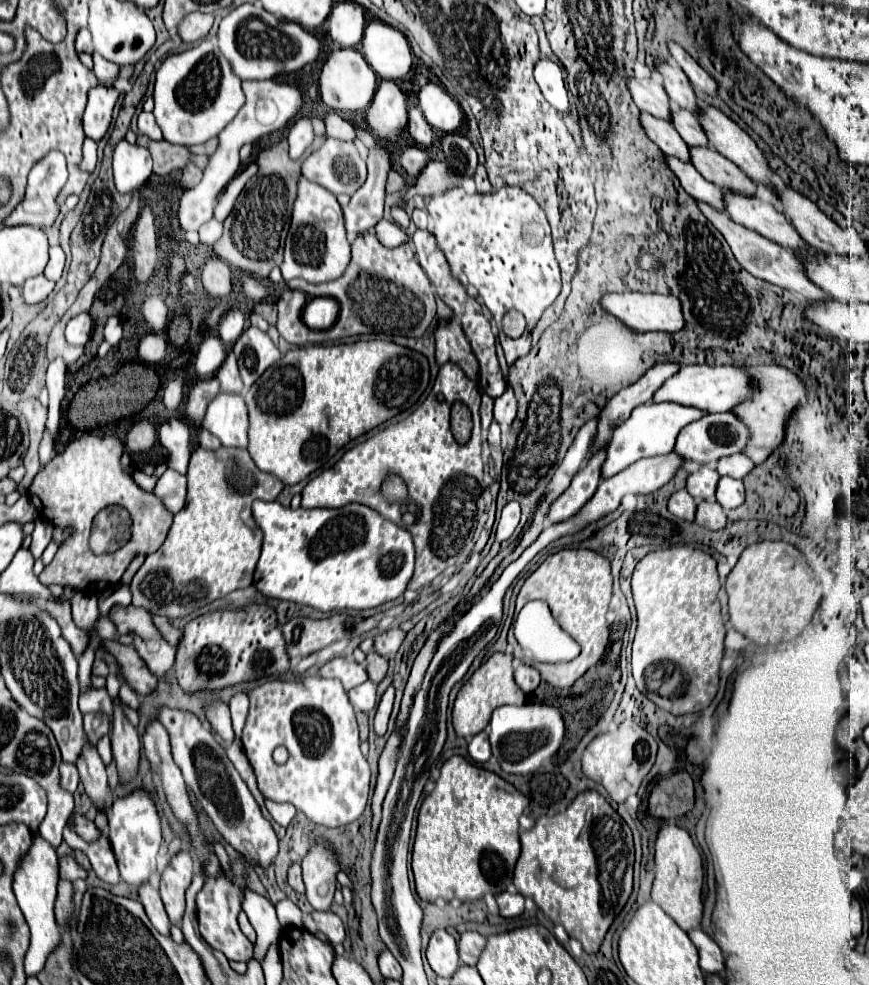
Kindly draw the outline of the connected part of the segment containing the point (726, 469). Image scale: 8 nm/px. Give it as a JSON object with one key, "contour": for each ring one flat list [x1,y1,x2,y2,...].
{"contour":[[735,453,735,455,719,459,715,471,721,477,727,475,727,477,733,477,733,479,743,479,753,467,755,467,755,463,751,459,747,459,743,453]]}

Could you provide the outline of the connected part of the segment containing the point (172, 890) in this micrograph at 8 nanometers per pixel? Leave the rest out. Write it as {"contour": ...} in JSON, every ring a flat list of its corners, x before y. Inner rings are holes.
{"contour":[[179,851,171,857,161,873,161,899,171,923,179,925,185,911,185,891,193,877,193,859,189,851]]}

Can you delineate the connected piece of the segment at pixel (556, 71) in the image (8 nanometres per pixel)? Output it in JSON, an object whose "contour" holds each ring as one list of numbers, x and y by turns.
{"contour":[[541,57,539,63,535,63,533,77,543,93,543,97,559,111,565,113,569,109,569,99,567,99,567,89,563,83,563,75,557,63,553,63,547,57]]}

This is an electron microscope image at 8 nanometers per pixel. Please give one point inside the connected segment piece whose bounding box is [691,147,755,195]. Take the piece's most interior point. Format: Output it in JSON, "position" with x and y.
{"position":[714,167]}

